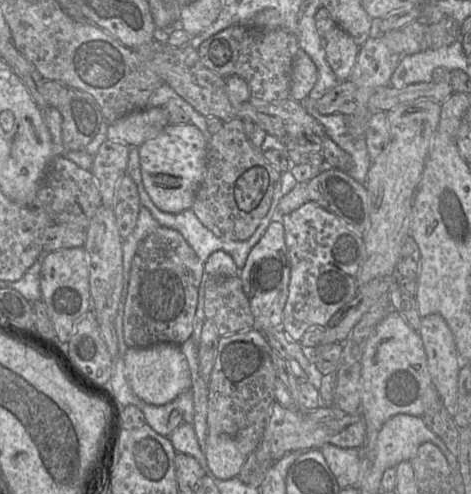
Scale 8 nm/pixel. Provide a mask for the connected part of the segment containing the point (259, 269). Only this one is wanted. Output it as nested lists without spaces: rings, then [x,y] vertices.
[[[272,221],[260,241],[253,247],[246,263],[238,272],[254,317],[254,328],[261,332],[279,329],[283,322],[283,310],[289,294],[291,262],[285,244],[284,227]]]

